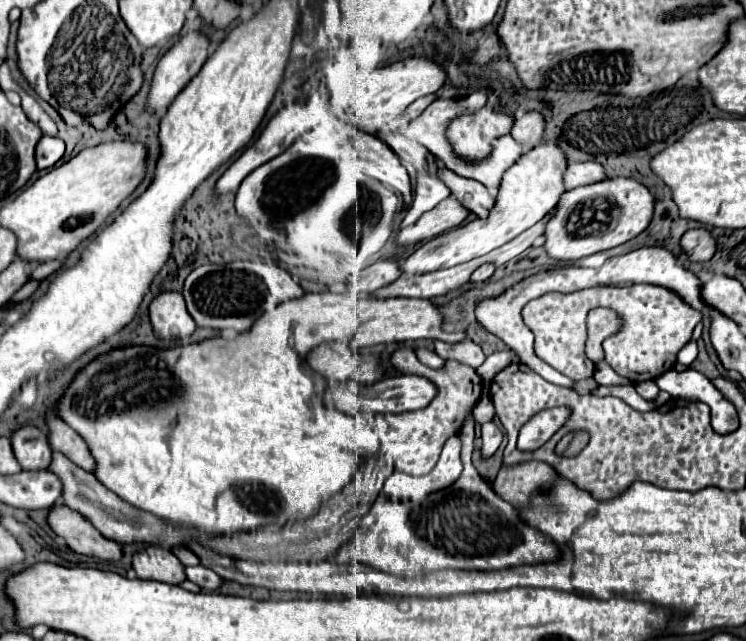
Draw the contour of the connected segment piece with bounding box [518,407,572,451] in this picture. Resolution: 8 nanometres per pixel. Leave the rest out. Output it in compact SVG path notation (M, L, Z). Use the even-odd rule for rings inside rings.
M556 407L554 411L542 411L536 413L522 429L518 435L518 449L520 451L534 451L536 447L540 449L550 435L554 435L568 417L572 409L570 407Z

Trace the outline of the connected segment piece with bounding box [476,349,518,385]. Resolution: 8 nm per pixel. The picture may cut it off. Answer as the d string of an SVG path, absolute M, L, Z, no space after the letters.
M512 349L496 351L496 353L492 353L490 357L486 357L484 365L480 365L476 373L482 377L484 385L490 385L490 383L492 383L492 379L494 379L494 375L496 375L496 373L500 373L506 365L510 365L510 363L514 363L514 361L518 361L516 351L512 351Z

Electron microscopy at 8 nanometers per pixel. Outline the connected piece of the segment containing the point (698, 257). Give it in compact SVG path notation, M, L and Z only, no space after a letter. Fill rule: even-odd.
M688 229L680 239L682 249L686 251L690 261L708 261L716 253L716 239L708 229Z

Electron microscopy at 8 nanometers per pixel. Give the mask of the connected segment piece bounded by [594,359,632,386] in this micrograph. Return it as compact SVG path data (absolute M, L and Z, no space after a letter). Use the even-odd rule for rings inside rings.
M602 359L598 365L596 365L596 371L594 371L594 379L600 386L618 386L618 385L630 385L632 382L624 377L618 377L614 373L614 369L610 369L610 365L606 365L606 361Z

